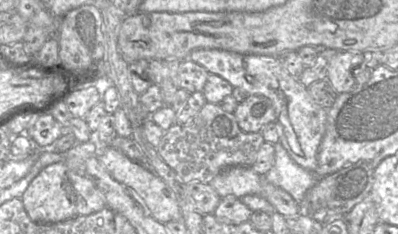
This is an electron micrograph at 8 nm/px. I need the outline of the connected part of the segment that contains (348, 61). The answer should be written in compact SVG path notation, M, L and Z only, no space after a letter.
M337 52L328 67L327 80L339 94L351 92L356 87L353 70L363 64L362 52Z

